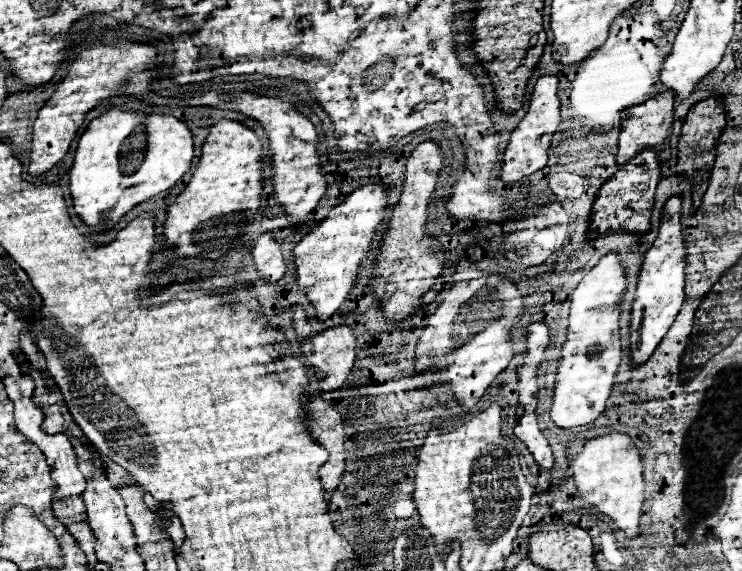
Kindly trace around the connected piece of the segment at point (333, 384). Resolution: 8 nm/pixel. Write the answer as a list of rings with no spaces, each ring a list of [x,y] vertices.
[[[350,326],[328,328],[322,334],[306,338],[300,352],[320,378],[320,392],[332,392],[346,384],[356,360],[356,338]]]

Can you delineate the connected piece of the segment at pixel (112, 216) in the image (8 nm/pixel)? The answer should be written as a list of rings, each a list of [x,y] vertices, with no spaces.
[[[110,108],[90,122],[78,142],[76,158],[68,174],[74,212],[86,226],[108,232],[134,206],[172,188],[190,170],[192,156],[192,134],[182,120]]]

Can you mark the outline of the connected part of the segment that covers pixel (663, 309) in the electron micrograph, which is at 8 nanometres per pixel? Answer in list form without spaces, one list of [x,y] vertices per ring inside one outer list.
[[[672,196],[660,218],[660,230],[652,244],[652,248],[644,254],[642,268],[638,272],[638,286],[632,302],[632,314],[630,314],[630,358],[632,368],[642,366],[660,340],[670,330],[674,318],[678,316],[682,304],[684,304],[684,236],[680,230],[680,198]]]

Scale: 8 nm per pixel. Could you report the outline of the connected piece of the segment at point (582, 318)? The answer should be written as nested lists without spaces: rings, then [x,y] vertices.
[[[612,252],[606,254],[572,292],[568,334],[558,358],[554,402],[550,408],[550,418],[558,428],[574,428],[590,424],[604,412],[622,358],[618,314],[624,284],[626,284],[624,268],[618,262],[618,254]]]

